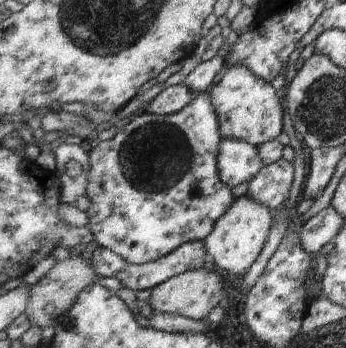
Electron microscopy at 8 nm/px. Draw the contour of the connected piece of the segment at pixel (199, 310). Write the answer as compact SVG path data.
M209 266L179 274L154 287L149 304L156 313L180 315L194 320L207 320L210 311L216 309L216 306L220 306L220 301L224 297L223 279Z

